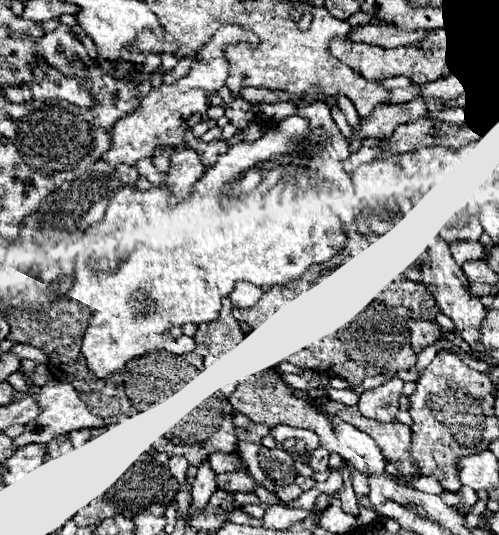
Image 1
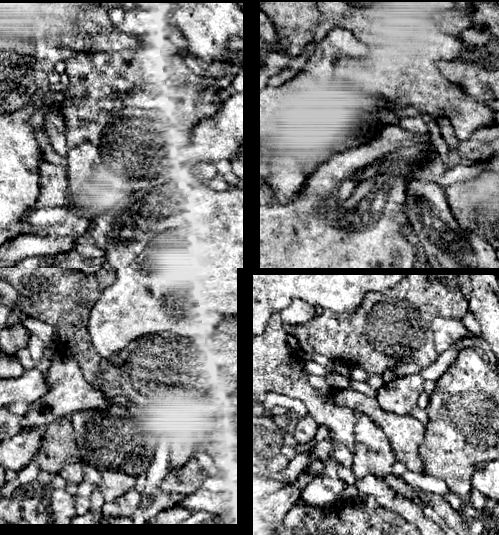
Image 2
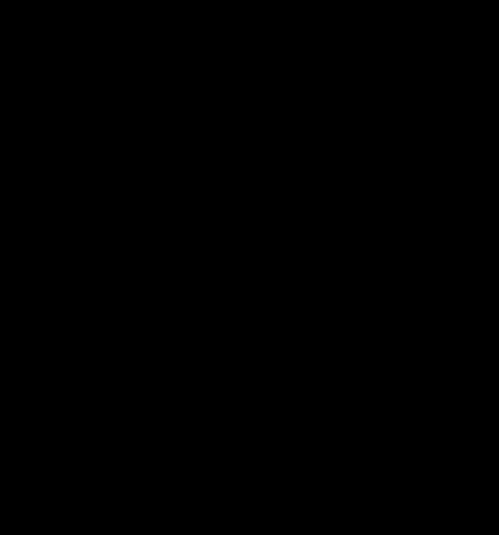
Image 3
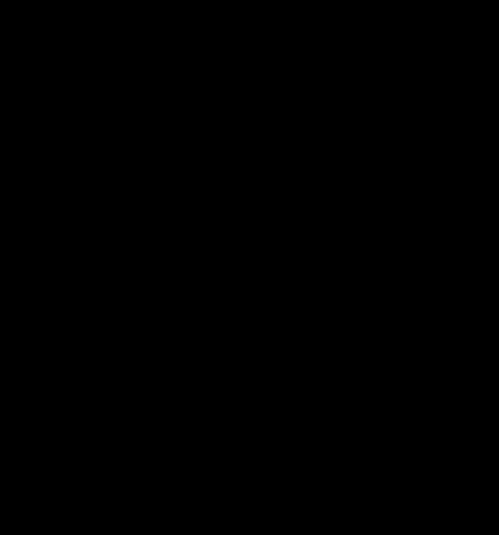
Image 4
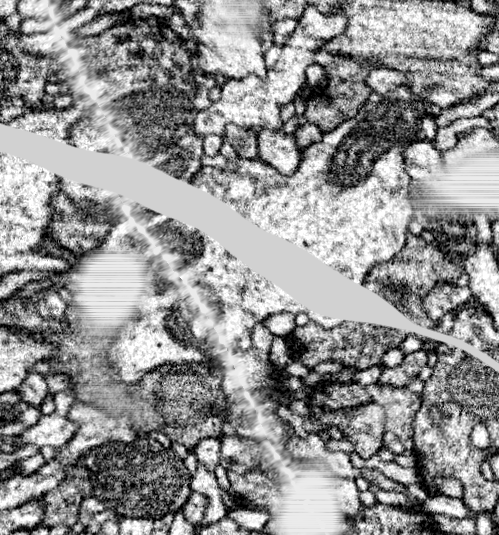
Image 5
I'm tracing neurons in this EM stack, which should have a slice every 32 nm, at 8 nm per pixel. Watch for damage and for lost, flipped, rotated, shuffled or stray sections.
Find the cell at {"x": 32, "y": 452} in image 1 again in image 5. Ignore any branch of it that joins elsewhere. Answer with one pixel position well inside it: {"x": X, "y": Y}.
{"x": 25, "y": 518}

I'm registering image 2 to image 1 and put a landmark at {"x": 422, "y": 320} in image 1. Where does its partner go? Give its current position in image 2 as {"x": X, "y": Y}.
{"x": 450, "y": 322}

